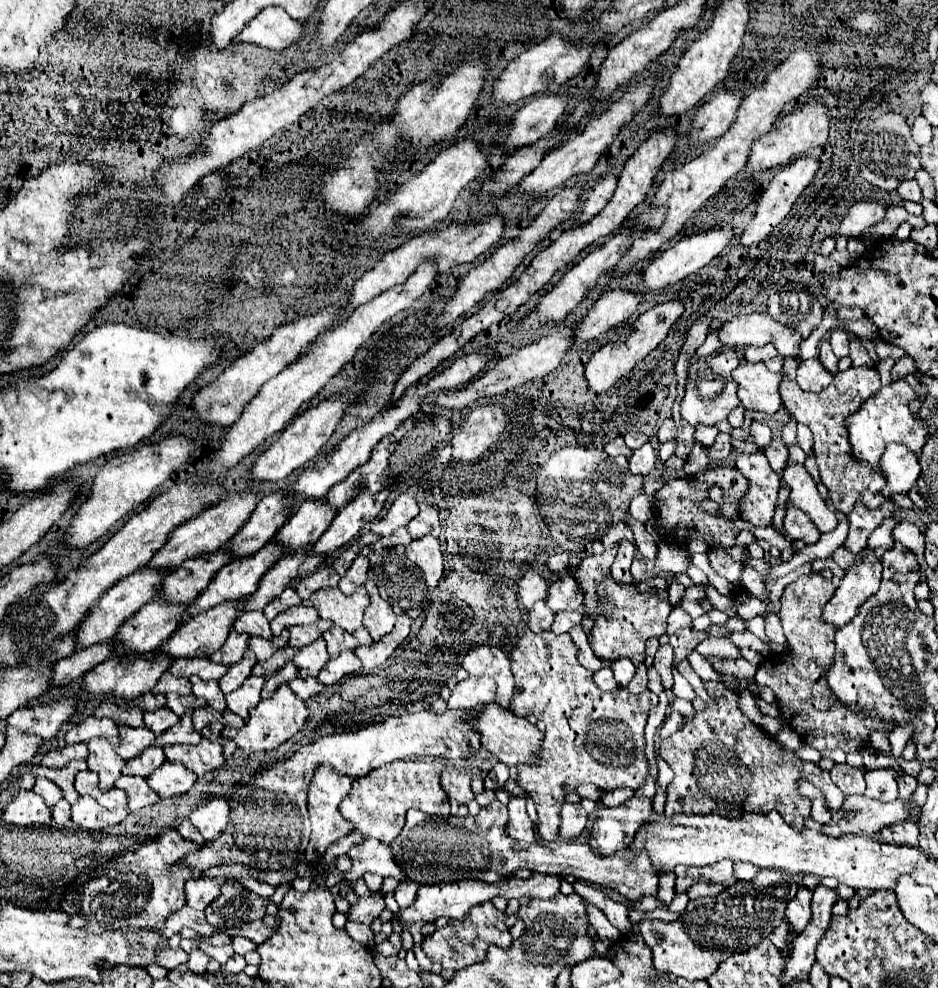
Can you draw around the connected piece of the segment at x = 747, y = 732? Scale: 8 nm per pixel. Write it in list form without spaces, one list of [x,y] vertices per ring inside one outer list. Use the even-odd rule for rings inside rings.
[[[707,681],[705,689],[709,693],[705,711],[685,717],[683,727],[667,739],[667,753],[661,753],[675,771],[675,779],[667,787],[665,815],[719,813],[735,819],[747,811],[769,813],[775,809],[793,829],[803,829],[811,813],[811,801],[799,795],[797,781],[807,779],[811,783],[821,783],[819,789],[831,793],[829,773],[809,761],[801,761],[765,731],[761,739],[761,727],[751,723],[737,709],[737,695],[731,689],[713,681]]]

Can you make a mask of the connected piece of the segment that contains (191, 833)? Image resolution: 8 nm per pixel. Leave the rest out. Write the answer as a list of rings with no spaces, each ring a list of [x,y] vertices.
[[[183,821],[183,823],[177,827],[177,831],[179,831],[185,839],[189,839],[189,841],[193,841],[193,843],[197,843],[197,845],[203,845],[203,843],[205,843],[205,839],[197,833],[197,829],[195,829],[189,821]]]

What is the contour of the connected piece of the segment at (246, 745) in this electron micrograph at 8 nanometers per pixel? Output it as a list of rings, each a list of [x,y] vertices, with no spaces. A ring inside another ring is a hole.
[[[281,685],[271,699],[261,701],[255,709],[251,709],[249,713],[249,721],[245,723],[243,729],[233,729],[233,741],[243,749],[243,751],[267,751],[267,749],[275,749],[281,743],[285,743],[287,739],[291,739],[307,721],[307,707],[305,703],[291,691],[289,685]]]

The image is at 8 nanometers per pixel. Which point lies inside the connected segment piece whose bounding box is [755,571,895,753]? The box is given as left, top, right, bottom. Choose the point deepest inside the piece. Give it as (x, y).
(797, 676)

